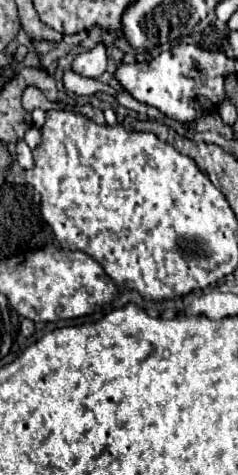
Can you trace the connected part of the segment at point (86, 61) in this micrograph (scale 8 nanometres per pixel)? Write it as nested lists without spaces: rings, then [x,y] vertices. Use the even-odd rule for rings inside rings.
[[[98,43],[98,45],[94,45],[92,51],[84,51],[84,53],[76,55],[72,69],[84,77],[98,79],[106,71],[106,45]]]

